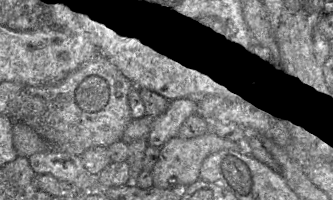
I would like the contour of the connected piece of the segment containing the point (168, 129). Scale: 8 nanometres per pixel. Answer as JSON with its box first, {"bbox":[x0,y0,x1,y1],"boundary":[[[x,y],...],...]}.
{"bbox":[147,98,197,148],"boundary":[[[190,98],[170,101],[167,110],[153,118],[150,133],[147,137],[149,146],[161,148],[171,138],[178,136],[183,122],[197,113],[197,102]]]}

